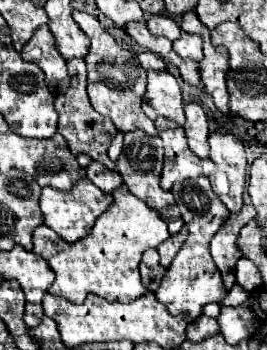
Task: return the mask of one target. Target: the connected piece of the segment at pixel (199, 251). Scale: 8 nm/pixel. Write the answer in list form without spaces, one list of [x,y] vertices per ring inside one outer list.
[[[197,176],[191,180],[177,182],[171,188],[171,192],[173,192],[175,204],[181,210],[181,216],[189,228],[189,236],[187,236],[185,244],[181,246],[181,250],[177,252],[177,258],[167,268],[167,272],[153,296],[157,300],[161,300],[173,316],[185,316],[187,322],[195,322],[203,314],[201,310],[205,304],[221,302],[225,298],[221,272],[217,270],[213,258],[211,258],[211,252],[209,252],[209,240],[219,230],[219,226],[229,218],[229,210],[217,198],[217,194],[213,194],[207,176]]]

